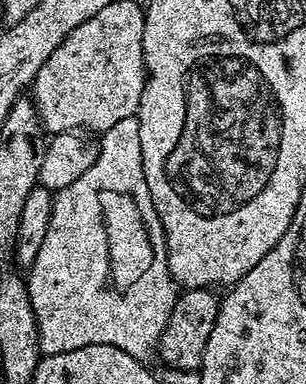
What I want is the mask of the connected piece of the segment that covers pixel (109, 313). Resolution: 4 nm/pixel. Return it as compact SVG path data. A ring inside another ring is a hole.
M136 116L122 118L122 122L108 124L105 127L104 137L98 140L99 152L94 164L80 178L70 183L68 188L57 191L53 195L50 226L46 230L46 238L42 238L42 246L26 272L30 302L34 306L36 325L40 327L38 330L40 351L45 356L62 354L66 350L78 350L78 346L118 346L118 350L126 350L126 354L144 362L147 361L146 358L151 352L153 355L154 349L160 343L162 330L166 330L166 322L176 305L178 285L170 274L164 227L158 218L158 210L154 210L154 202L150 199L150 190L146 186L146 174L142 166L142 142L138 138L139 125L139 119Z

